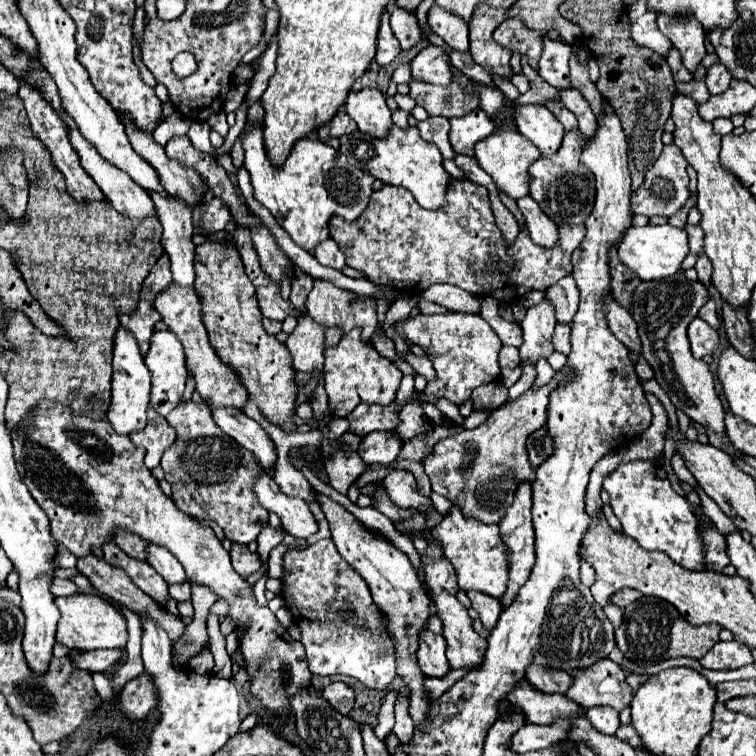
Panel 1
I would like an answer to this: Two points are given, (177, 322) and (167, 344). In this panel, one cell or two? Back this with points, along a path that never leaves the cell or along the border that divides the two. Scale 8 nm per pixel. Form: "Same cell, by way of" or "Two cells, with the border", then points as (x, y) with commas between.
Two cells, with the border (168, 329), (182, 343), (183, 353), (185, 354), (186, 370), (188, 371), (189, 376)

